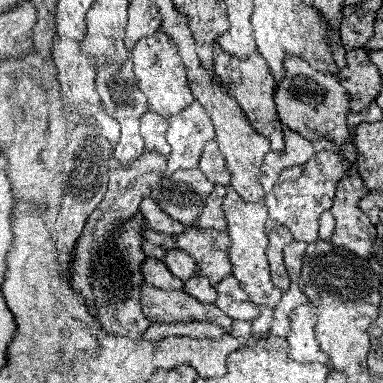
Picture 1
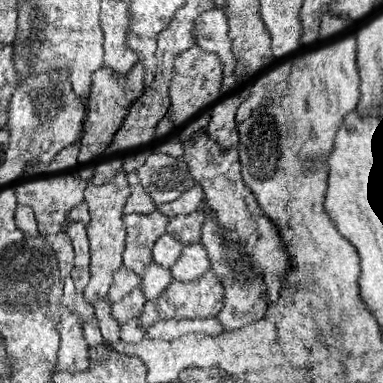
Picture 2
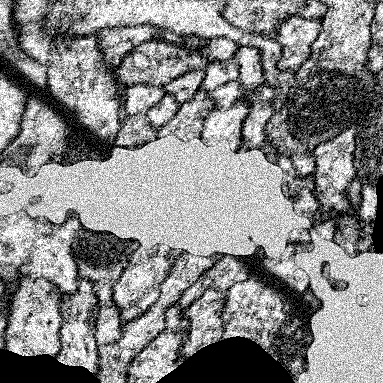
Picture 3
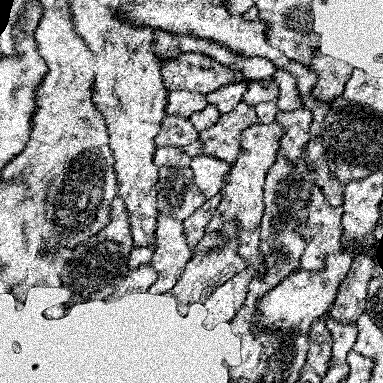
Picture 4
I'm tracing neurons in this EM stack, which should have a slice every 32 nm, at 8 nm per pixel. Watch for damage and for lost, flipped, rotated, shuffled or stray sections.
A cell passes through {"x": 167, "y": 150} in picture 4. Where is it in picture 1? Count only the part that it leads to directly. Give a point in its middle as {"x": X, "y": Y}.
{"x": 156, "y": 219}

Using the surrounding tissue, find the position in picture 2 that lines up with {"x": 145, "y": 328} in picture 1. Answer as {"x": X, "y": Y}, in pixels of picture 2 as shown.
{"x": 222, "y": 320}

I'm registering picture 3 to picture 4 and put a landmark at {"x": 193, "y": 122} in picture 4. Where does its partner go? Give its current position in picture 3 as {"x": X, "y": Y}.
{"x": 150, "y": 118}

